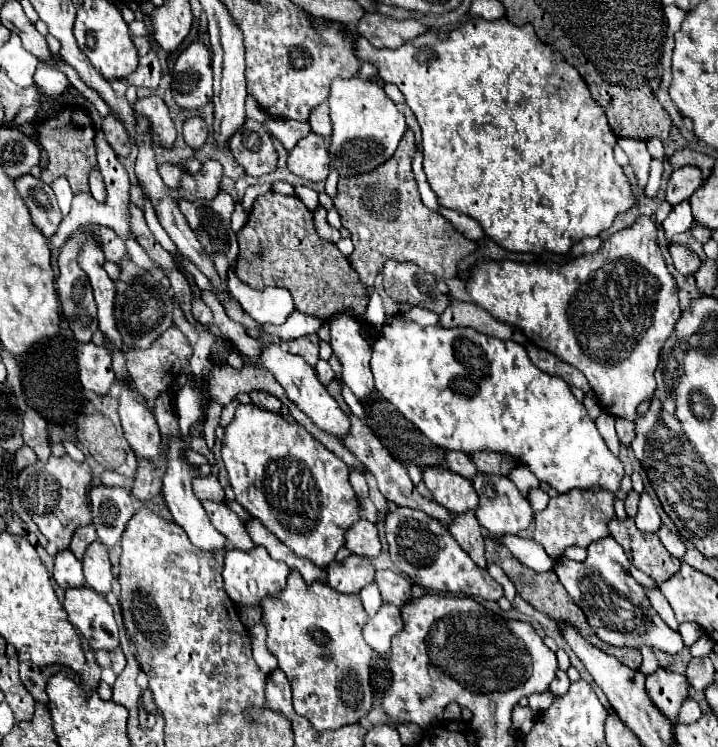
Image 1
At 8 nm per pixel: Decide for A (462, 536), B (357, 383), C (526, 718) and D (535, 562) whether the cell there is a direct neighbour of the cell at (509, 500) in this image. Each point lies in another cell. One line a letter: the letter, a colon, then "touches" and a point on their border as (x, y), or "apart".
A: touches (479, 523)
B: apart
C: apart
D: touches (503, 534)

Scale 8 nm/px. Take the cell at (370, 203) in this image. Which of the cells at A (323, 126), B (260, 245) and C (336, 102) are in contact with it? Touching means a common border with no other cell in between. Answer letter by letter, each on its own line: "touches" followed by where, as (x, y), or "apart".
A: apart
B: touches (358, 276)
C: touches (381, 163)

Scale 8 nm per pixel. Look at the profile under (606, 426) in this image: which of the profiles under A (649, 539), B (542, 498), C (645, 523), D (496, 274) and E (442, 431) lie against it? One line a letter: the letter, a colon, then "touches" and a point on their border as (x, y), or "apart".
A: apart
B: apart
C: apart
D: touches (609, 413)
E: touches (604, 440)

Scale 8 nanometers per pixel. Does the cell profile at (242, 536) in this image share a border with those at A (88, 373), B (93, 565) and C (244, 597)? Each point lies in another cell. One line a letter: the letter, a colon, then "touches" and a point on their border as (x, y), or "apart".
A: apart
B: apart
C: touches (241, 549)

